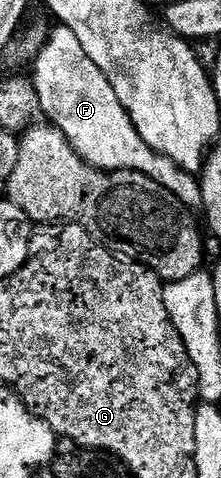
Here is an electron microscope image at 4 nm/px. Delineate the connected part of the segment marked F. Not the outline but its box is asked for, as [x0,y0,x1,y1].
[33,27,203,207]

